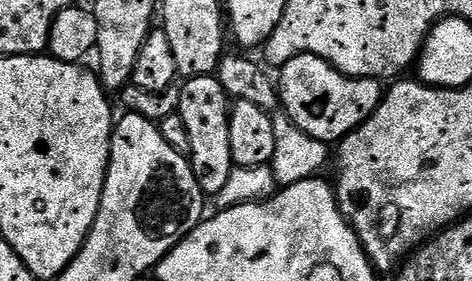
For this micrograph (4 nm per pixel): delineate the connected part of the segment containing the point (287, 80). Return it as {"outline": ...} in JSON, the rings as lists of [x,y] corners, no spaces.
{"outline":[[[297,54],[288,64],[282,65],[277,72],[277,87],[282,109],[285,110],[305,134],[328,146],[357,130],[377,110],[385,95],[385,88],[379,80],[364,76],[347,76],[338,72],[328,60],[313,54]]]}

